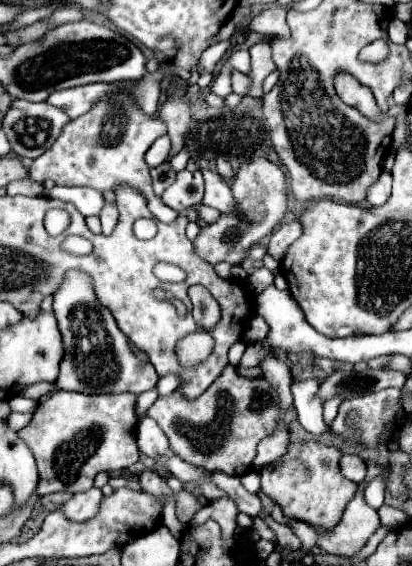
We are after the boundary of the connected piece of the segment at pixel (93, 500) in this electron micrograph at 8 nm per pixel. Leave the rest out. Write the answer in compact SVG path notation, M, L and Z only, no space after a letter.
M91 489L85 493L73 495L67 503L59 507L59 511L69 519L69 521L85 521L93 519L99 511L99 501L101 501L101 489Z

